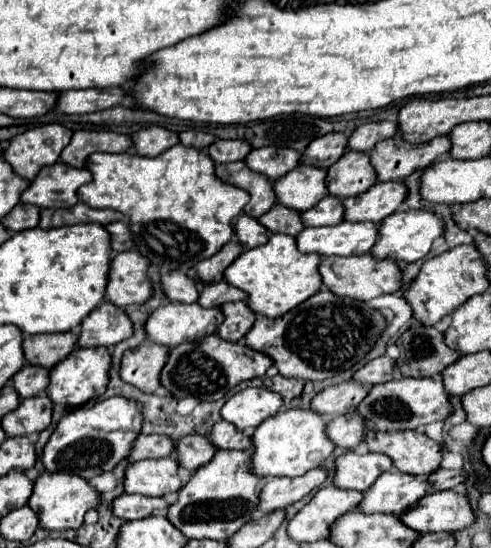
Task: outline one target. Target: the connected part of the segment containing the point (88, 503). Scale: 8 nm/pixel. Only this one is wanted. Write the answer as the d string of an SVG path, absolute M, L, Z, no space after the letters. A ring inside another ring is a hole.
M43 472L35 480L33 496L29 498L29 506L37 512L45 530L79 530L85 522L85 514L89 510L97 510L99 504L101 494L85 478L65 472Z

